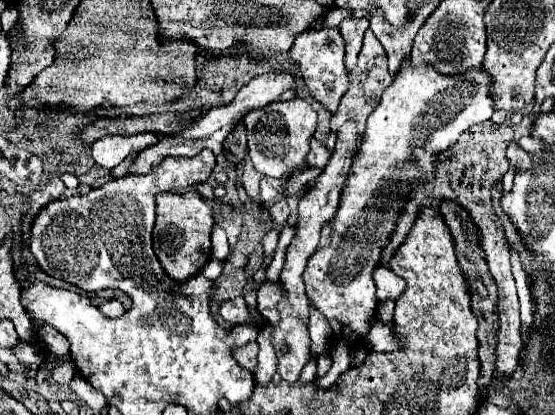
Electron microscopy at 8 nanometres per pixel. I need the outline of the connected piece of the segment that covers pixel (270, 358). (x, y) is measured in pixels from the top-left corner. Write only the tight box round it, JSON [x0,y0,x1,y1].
[253,325,277,385]

